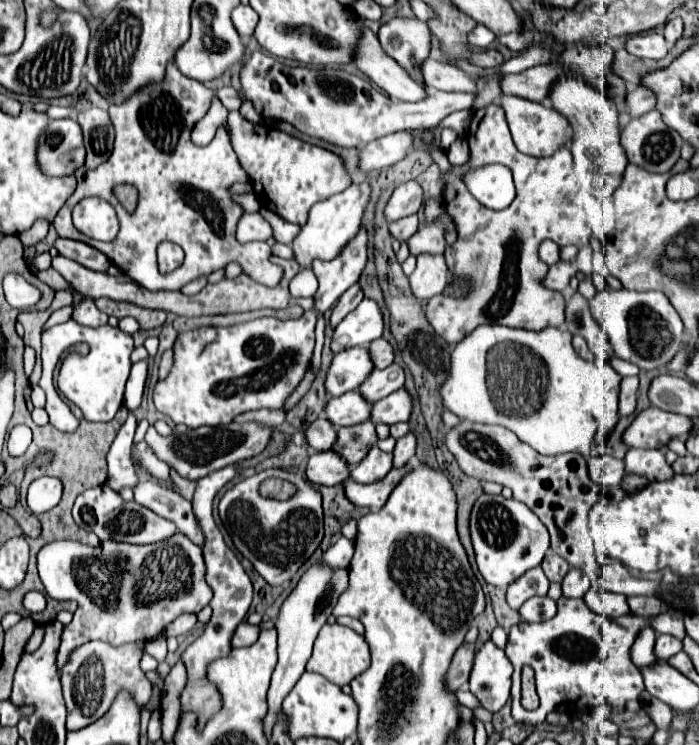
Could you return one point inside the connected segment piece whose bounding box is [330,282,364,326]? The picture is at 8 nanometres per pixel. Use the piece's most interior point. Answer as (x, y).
(353, 296)

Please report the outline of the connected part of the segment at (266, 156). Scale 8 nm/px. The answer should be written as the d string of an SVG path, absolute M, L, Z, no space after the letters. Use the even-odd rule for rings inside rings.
M230 112L228 124L232 132L232 148L238 154L242 168L248 172L260 204L292 224L304 226L308 210L316 202L326 200L352 184L344 160L326 148L308 144L282 130L266 128L264 124L252 124L240 112Z

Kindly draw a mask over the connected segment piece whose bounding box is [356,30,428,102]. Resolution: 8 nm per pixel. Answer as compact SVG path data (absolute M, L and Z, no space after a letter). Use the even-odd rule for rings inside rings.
M364 30L356 48L356 66L390 98L402 102L420 102L428 96L424 86L408 78L408 72L396 64L384 50L380 50L378 38Z

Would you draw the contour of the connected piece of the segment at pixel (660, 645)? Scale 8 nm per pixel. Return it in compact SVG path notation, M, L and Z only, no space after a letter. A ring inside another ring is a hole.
M660 634L656 638L656 646L654 646L654 654L662 660L668 660L670 656L678 654L682 650L682 640L674 638L674 636L668 636L668 634Z

